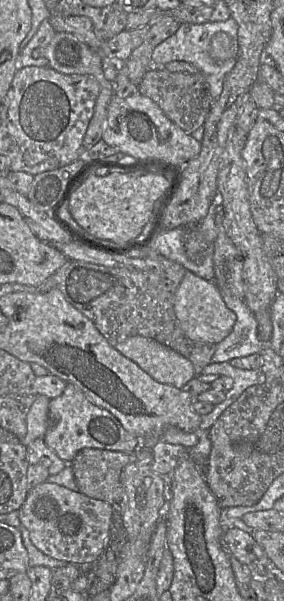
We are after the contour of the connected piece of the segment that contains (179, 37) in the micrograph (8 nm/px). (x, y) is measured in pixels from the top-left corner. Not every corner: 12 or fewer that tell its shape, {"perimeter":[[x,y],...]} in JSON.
{"perimeter":[[181,24],[151,69],[194,65],[214,101],[236,64],[238,24]]}

